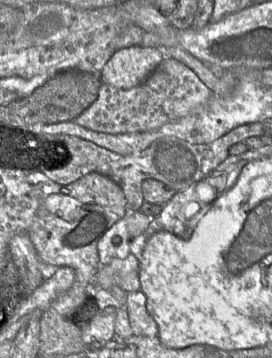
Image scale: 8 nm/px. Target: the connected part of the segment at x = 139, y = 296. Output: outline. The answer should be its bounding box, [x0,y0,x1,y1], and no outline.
[126,291,159,336]

